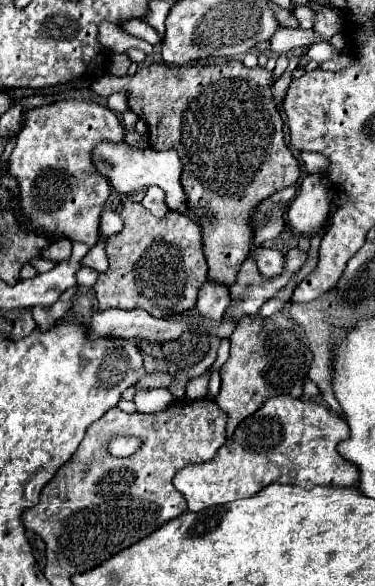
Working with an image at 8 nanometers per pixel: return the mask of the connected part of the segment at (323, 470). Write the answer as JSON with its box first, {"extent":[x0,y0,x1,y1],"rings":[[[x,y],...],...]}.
{"extent":[173,395,359,511],"rings":[[[291,395],[271,397],[259,411],[247,417],[217,455],[199,465],[185,465],[173,479],[183,493],[189,511],[203,511],[213,505],[251,497],[271,483],[301,487],[351,487],[359,479],[355,465],[337,453],[337,443],[349,437],[347,423],[313,401],[293,399]]]}

